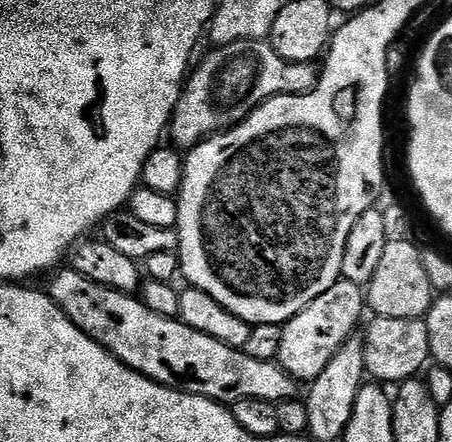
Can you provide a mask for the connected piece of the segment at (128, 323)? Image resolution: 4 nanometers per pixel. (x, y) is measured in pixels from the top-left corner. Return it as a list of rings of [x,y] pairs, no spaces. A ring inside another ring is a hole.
[[[55,270],[49,276],[51,279],[48,294],[53,303],[88,337],[92,337],[92,341],[96,341],[124,365],[139,371],[152,381],[162,383],[165,387],[175,387],[188,395],[202,395],[206,399],[214,399],[223,405],[232,405],[241,399],[259,399],[277,405],[299,394],[299,384],[284,368],[278,366],[277,362],[256,361],[256,357],[248,357],[245,350],[224,345],[216,341],[216,337],[208,337],[178,319],[165,319],[160,317],[160,313],[152,313],[152,309],[142,304],[141,298],[113,291],[104,285],[96,285],[96,281],[88,281],[88,277],[84,277],[79,271],[62,270]]]

